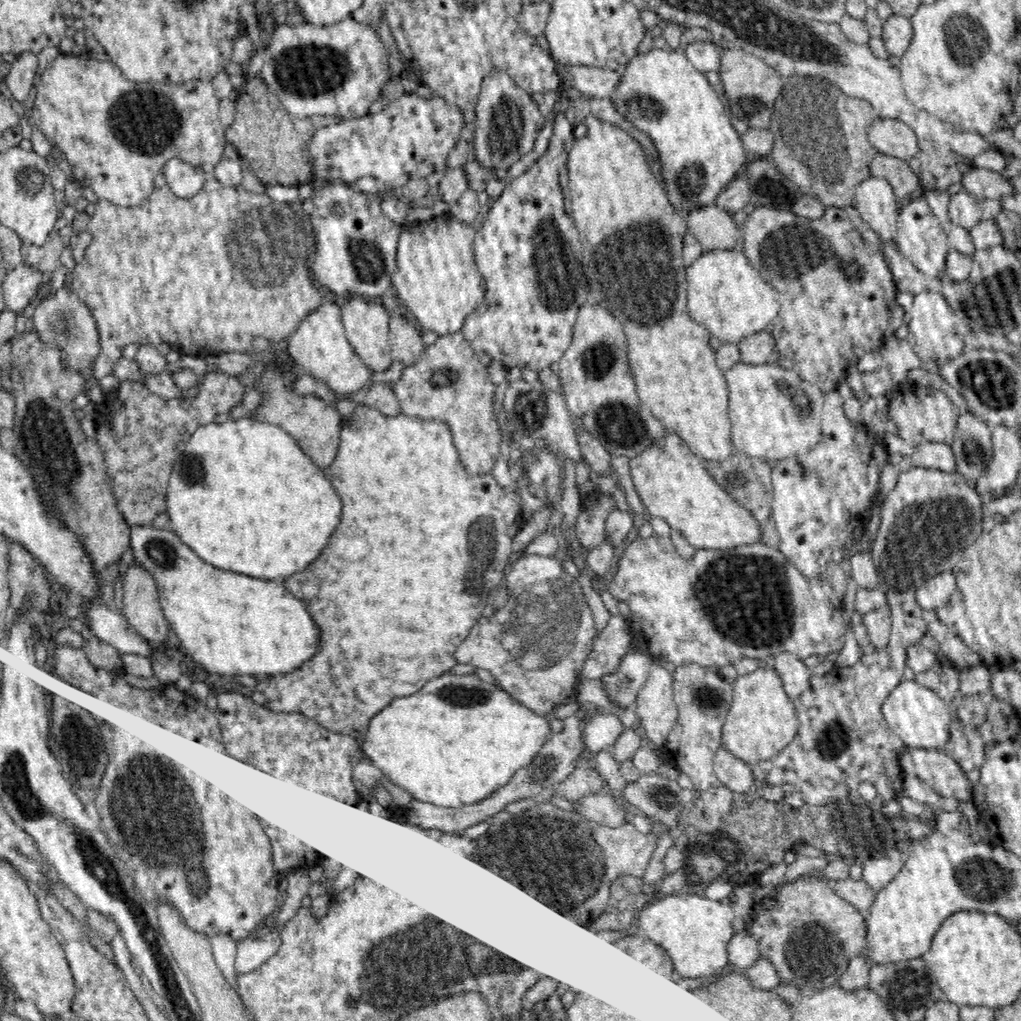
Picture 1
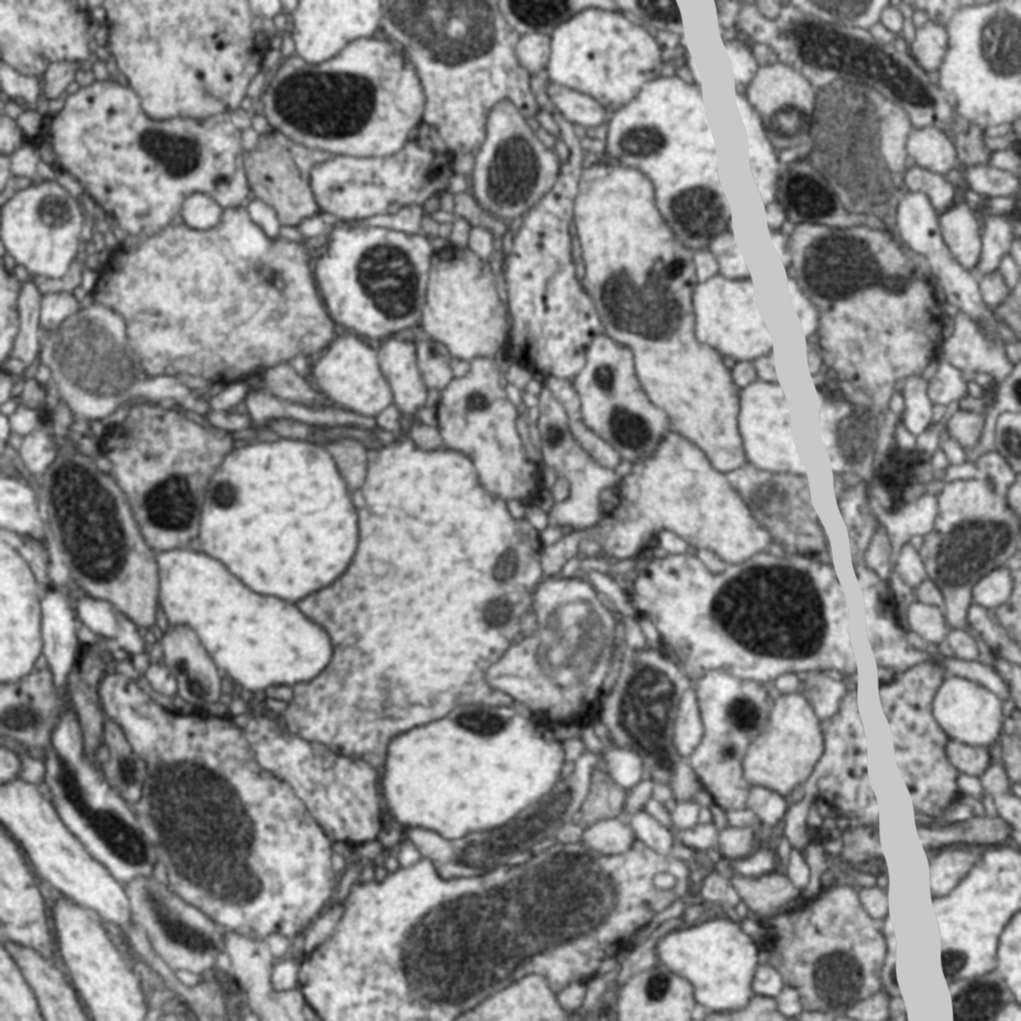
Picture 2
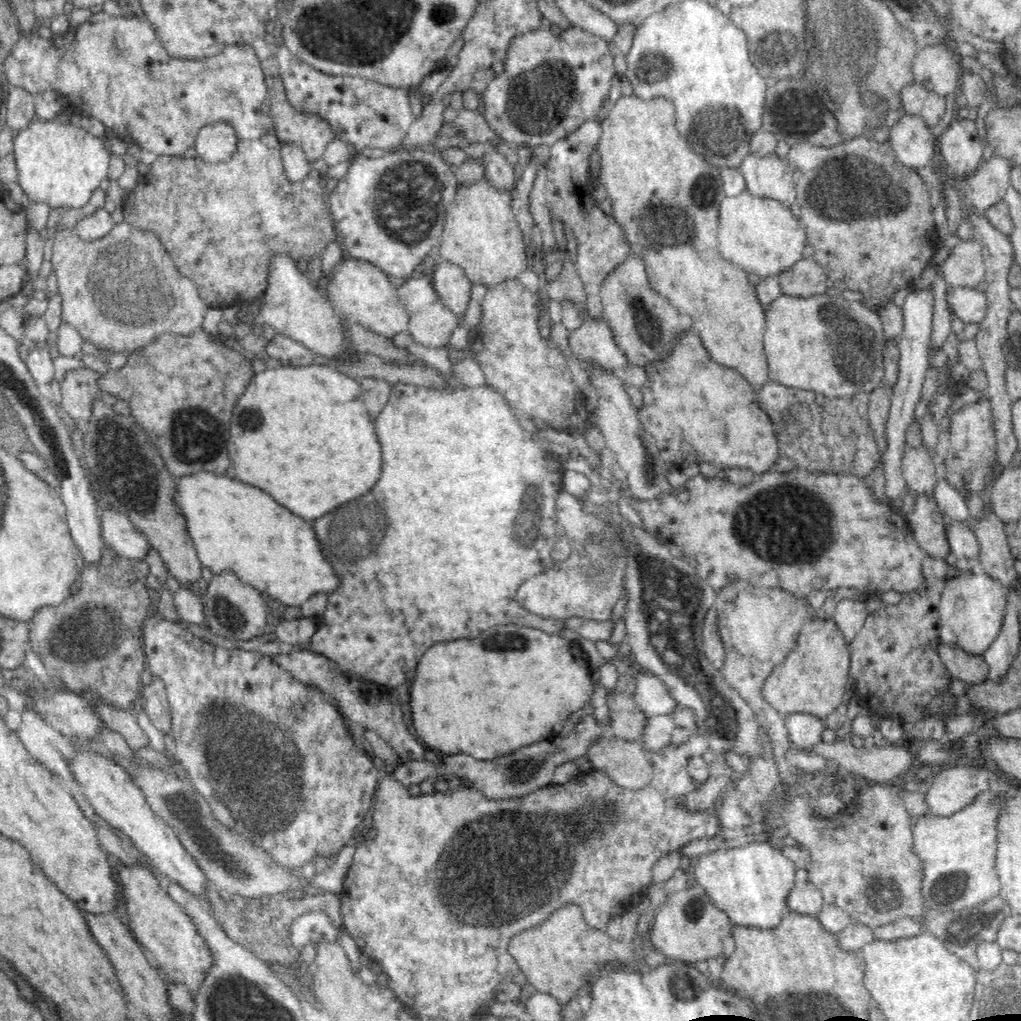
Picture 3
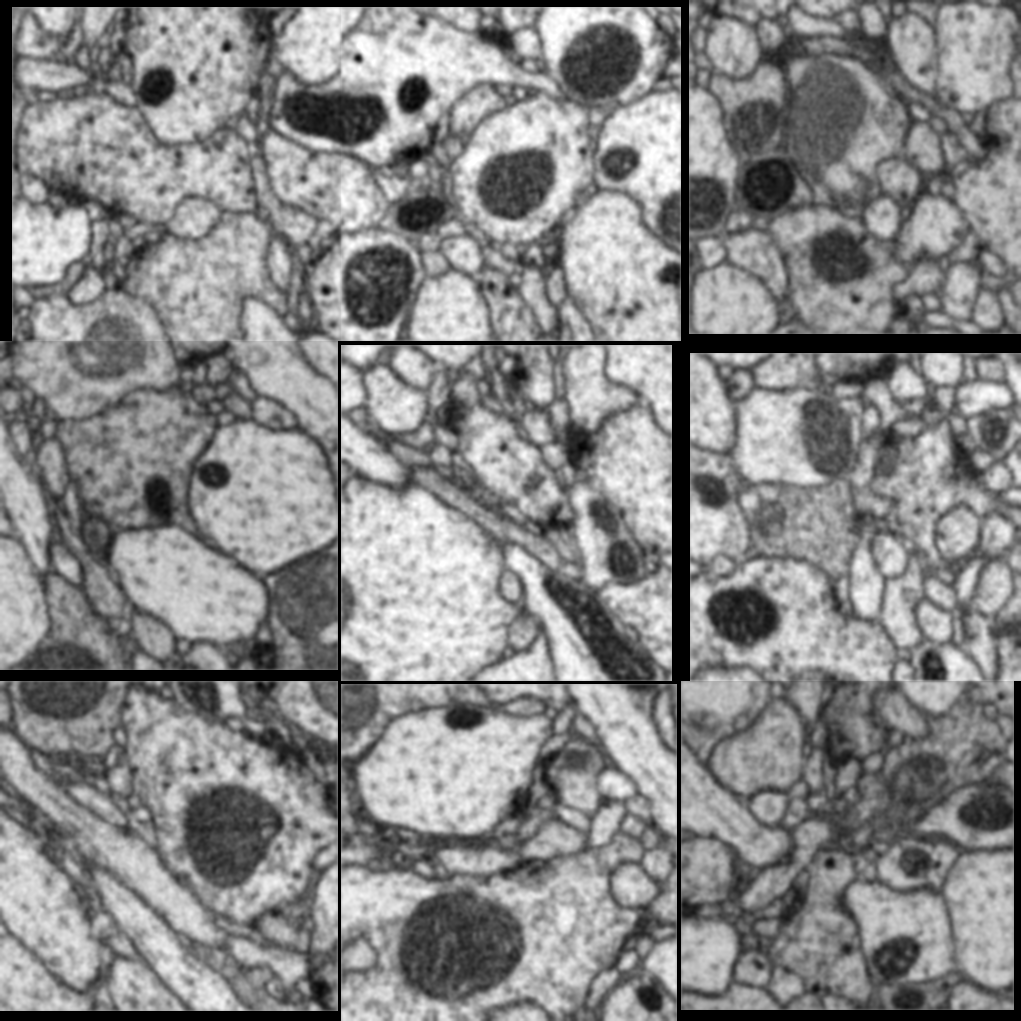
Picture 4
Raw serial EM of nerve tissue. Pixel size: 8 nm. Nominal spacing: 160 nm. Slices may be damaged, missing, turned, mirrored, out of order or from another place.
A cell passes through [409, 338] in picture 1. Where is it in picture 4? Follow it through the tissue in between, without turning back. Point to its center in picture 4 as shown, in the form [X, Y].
[414, 368]

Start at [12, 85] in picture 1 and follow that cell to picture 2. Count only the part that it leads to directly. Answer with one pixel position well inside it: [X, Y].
[59, 75]

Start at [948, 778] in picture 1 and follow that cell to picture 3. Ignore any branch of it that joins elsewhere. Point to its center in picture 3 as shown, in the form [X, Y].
[971, 669]

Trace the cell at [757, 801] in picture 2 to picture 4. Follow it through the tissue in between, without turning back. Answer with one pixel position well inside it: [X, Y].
[770, 807]

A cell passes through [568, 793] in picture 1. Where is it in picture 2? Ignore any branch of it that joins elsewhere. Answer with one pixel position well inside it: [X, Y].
[606, 802]

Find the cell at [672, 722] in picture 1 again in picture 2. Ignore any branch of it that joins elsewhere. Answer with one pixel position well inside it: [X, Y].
[689, 732]

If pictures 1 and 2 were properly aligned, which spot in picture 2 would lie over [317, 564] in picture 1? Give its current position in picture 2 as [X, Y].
[353, 587]

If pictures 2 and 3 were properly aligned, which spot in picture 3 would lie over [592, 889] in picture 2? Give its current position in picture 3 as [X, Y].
[635, 809]

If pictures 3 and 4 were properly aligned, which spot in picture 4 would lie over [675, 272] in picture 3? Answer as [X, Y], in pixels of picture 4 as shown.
[646, 355]

